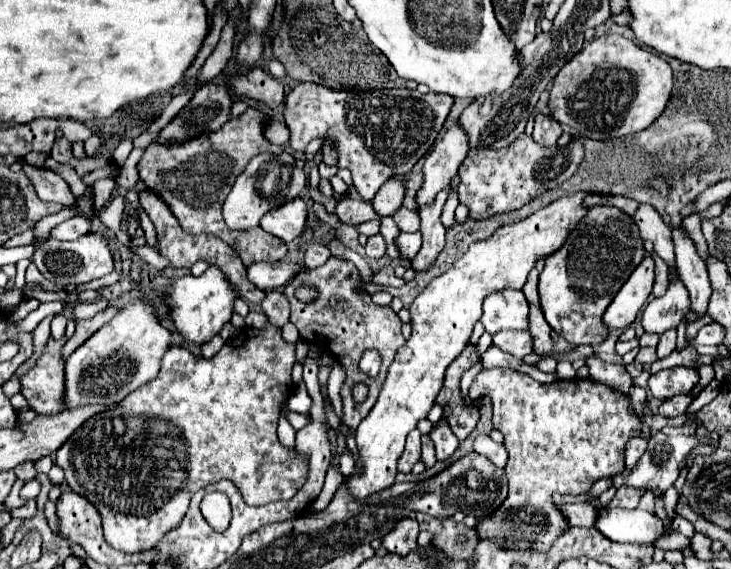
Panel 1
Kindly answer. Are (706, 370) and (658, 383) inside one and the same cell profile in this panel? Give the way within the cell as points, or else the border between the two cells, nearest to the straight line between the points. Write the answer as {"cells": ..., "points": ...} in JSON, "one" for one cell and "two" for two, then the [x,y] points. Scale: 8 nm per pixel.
{"cells":"two","points":[[692,392],[692,389],[694,389],[694,387],[698,384],[698,381],[700,380],[700,376],[696,367]]}

